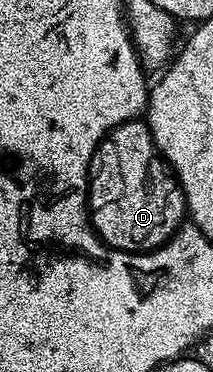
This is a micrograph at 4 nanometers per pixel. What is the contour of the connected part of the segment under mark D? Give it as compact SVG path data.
M137 118L120 124L109 131L96 148L89 164L86 206L93 231L109 248L121 249L124 252L152 251L179 231L187 213L184 192L175 173L158 152L145 121Z

